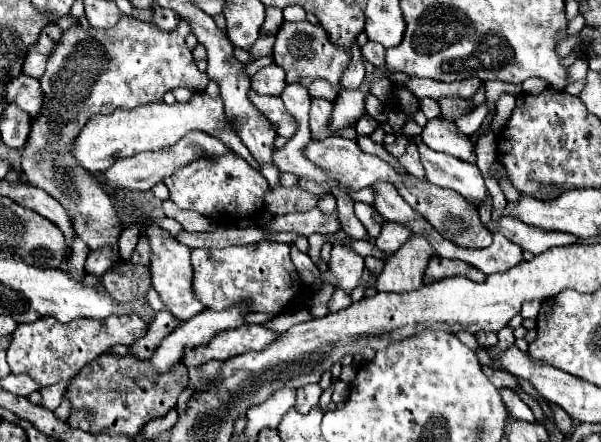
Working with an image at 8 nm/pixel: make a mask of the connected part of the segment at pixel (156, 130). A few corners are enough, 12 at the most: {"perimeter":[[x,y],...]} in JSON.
{"perimeter":[[222,98],[94,116],[72,154],[90,172],[230,128]]}

